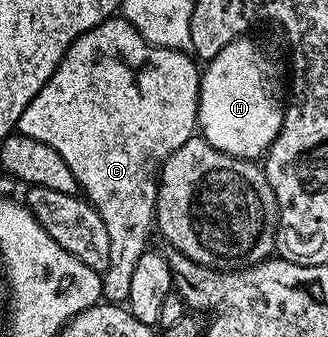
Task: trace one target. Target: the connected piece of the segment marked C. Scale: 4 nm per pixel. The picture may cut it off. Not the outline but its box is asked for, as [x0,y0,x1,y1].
[16,17,201,304]

